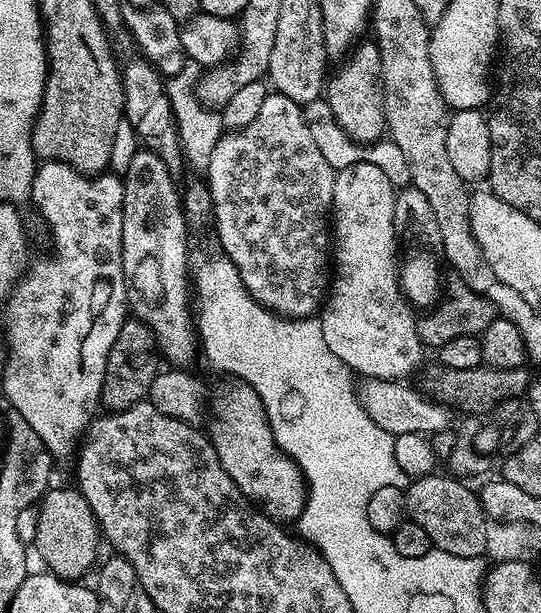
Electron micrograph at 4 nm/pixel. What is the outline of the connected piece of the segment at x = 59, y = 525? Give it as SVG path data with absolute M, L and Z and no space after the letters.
M75 486L69 488L49 487L39 501L38 530L34 549L44 559L43 567L54 576L69 582L79 581L98 564L96 555L102 545L102 532L96 515L90 510L90 502Z

